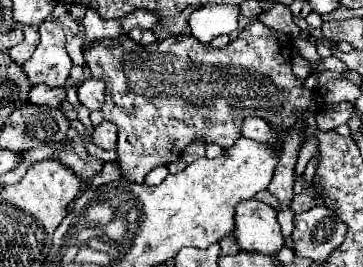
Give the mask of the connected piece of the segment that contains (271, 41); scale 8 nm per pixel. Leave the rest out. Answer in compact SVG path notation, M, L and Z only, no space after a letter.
M252 20L252 22L238 34L238 38L236 38L234 42L230 42L228 46L224 46L222 50L214 50L214 48L210 48L210 46L202 46L200 42L196 42L194 36L170 36L170 38L160 40L160 42L154 42L154 44L150 44L150 46L140 46L140 44L136 44L134 40L130 40L130 38L126 36L126 38L114 38L114 40L108 40L108 42L96 42L96 44L92 44L92 46L84 52L84 58L86 58L86 66L88 66L90 72L92 72L92 78L102 78L104 84L106 84L106 102L104 102L104 106L102 106L102 116L104 116L104 120L114 122L116 128L118 128L118 148L116 148L118 164L120 164L122 172L126 174L126 178L128 178L130 182L138 182L138 184L140 184L140 182L144 180L144 176L146 176L154 166L174 162L174 160L178 158L176 152L182 152L182 150L190 144L192 138L204 138L204 142L216 142L216 144L220 144L222 148L232 146L232 144L242 136L240 128L242 128L242 118L244 118L244 114L252 114L252 116L258 114L258 116L264 118L266 122L278 124L278 126L282 126L284 130L290 130L290 128L294 128L296 120L298 120L304 112L310 112L306 136L310 136L310 134L314 132L314 128L316 128L316 122L314 122L314 116L312 116L314 110L316 110L316 104L312 102L312 98L314 98L312 94L314 94L314 92L304 90L304 88L302 88L302 80L294 78L294 74L292 74L292 38L290 38L288 34L280 34L280 32L268 28L268 26L262 24L260 20Z

